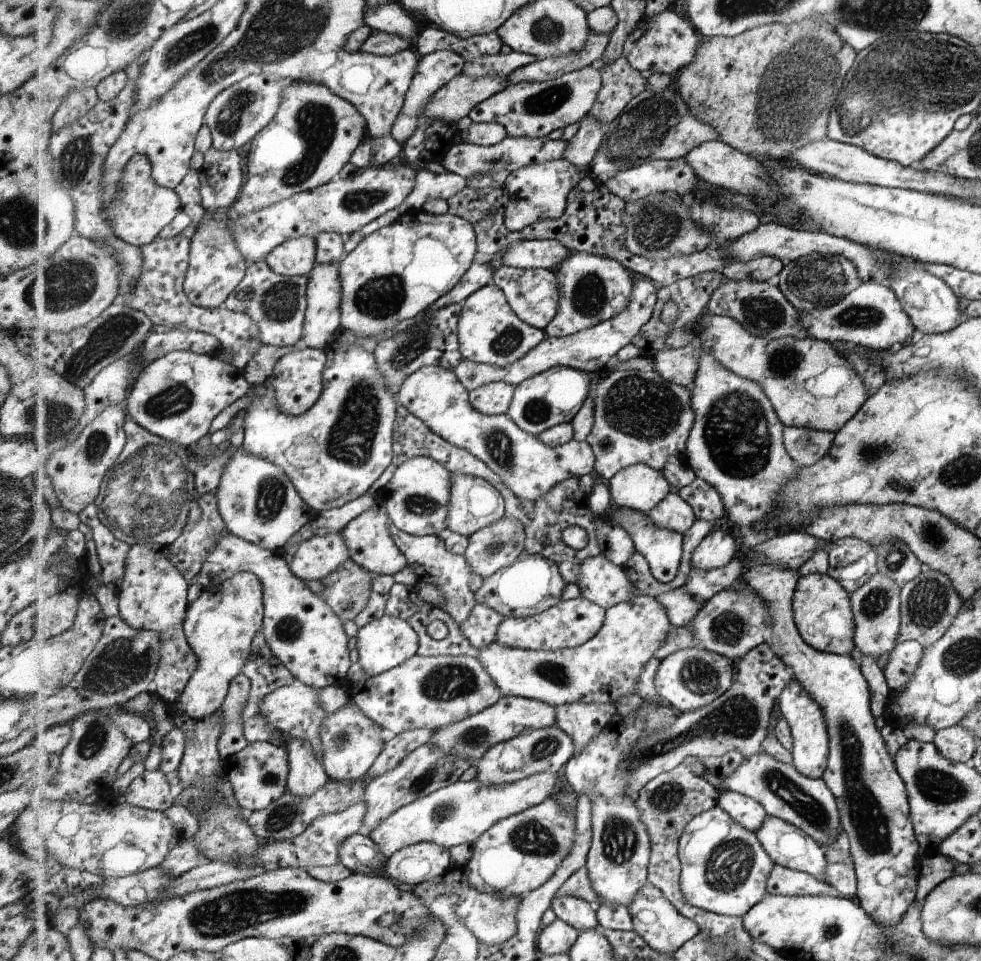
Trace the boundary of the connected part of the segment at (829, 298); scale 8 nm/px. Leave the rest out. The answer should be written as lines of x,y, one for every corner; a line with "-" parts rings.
810,254
799,260
787,263
779,274
779,284
775,288
782,290
791,306
801,313
813,312
815,307
830,307
845,300
851,292
861,286
862,280
857,267
844,256
823,256

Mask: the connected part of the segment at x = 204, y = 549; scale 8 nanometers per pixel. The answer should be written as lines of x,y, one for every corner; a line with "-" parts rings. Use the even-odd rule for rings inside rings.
216,492
202,495
196,504
203,510
201,520
189,525
169,547
173,564
189,583
194,582
203,570
205,560
217,548
217,542
231,534
227,522
221,516

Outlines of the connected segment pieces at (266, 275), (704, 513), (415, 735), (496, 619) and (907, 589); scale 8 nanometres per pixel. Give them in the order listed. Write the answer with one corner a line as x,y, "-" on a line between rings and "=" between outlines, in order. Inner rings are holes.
267,260
255,262
249,264
243,282
237,286
237,290
233,290
224,304
229,310
247,312
253,318
261,330
263,345
279,348
293,346
303,339
309,282
309,275
283,276
271,270
=
695,479
693,484
676,490
692,507
697,519
715,522
725,516
725,504
721,494
703,479
=
422,728
403,732
403,734
390,735
385,750
383,750
373,768
367,772
366,778
370,781
397,770
403,764
403,760
407,756
411,756
411,752
415,752
417,748
429,743
433,734
435,734
435,730
=
479,603
473,608
467,622
463,622
463,626
460,627
464,632
463,636
471,642
474,654
496,642
499,626
505,619
506,617
501,612
497,612
486,603
=
926,567
915,578
903,584
903,590
899,590
899,602
901,624
898,628
898,642
913,640
922,643
923,647
938,641
962,608
962,598
959,598
954,586
951,586
950,578

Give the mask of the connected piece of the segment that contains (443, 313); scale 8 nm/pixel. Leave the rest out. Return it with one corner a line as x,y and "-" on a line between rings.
459,303
427,312
425,318
419,324
409,326
405,332
397,332
395,336
390,336
389,340
383,340
379,344
379,348
373,351
376,355
377,366
387,380
387,386
396,395
403,388
403,384
405,384
409,375
416,373
420,368
442,366
451,370
457,368
465,359
461,354
458,327
463,308
464,303

